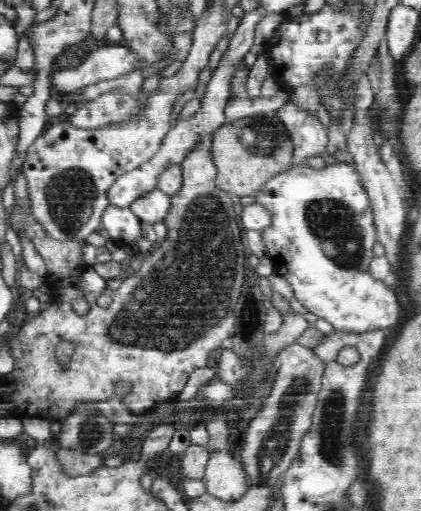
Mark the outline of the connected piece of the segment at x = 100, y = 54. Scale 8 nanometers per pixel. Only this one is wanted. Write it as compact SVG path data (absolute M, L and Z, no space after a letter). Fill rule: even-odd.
M122 43L102 46L81 60L78 67L62 68L53 73L53 93L61 97L77 95L85 87L128 74L137 68L138 55Z

